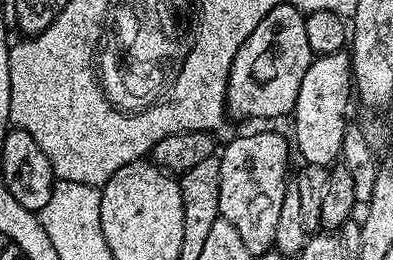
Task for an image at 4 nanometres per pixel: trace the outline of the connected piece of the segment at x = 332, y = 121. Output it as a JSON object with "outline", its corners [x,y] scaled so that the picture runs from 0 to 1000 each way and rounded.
{"outline":[[[880,196],[850,200],[835,215],[802,215],[799,227],[794,227],[786,269],[776,269],[776,300],[766,300],[766,346],[756,346],[756,392],[751,396],[751,427],[746,435],[746,465],[751,462],[751,538],[746,523],[746,554],[756,585],[756,565],[761,565],[761,585],[771,596],[771,608],[766,608],[771,631],[819,631],[824,638],[842,638],[865,612],[870,535],[878,531],[880,492],[888,481],[888,458],[883,458],[883,392],[891,377],[898,377],[896,362],[898,312],[893,300],[893,223]]]}

